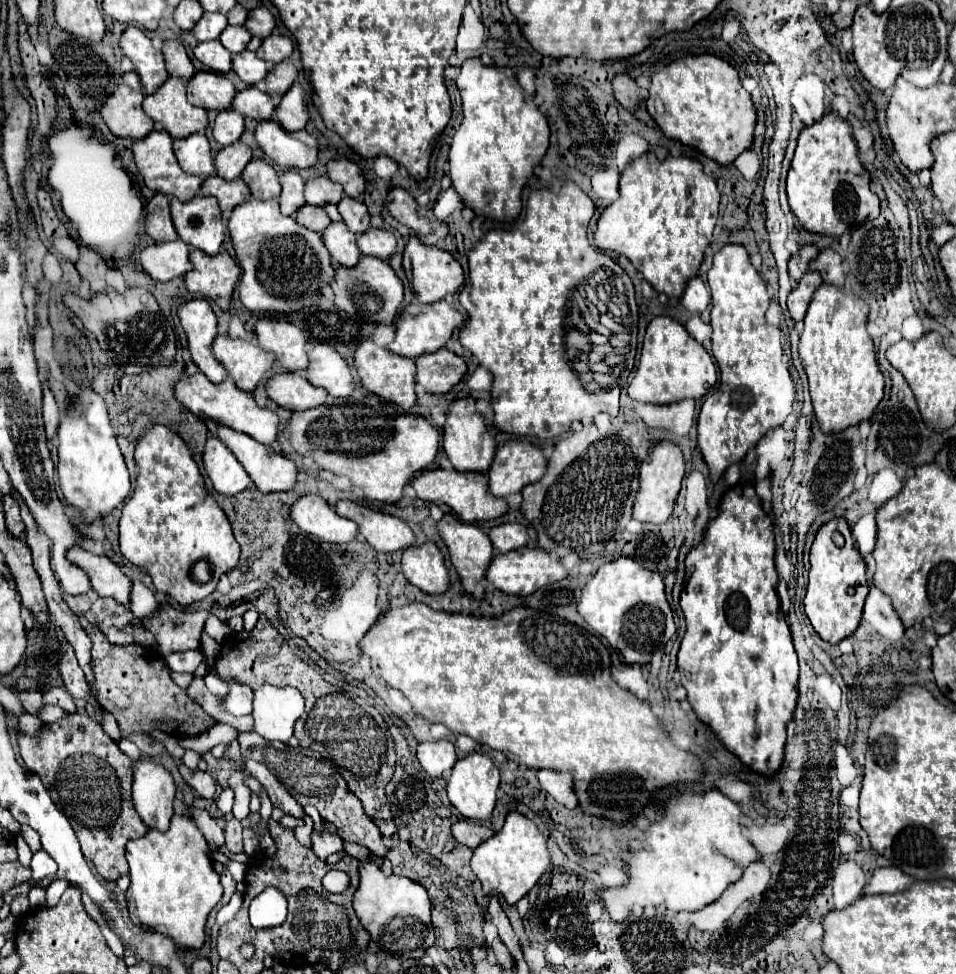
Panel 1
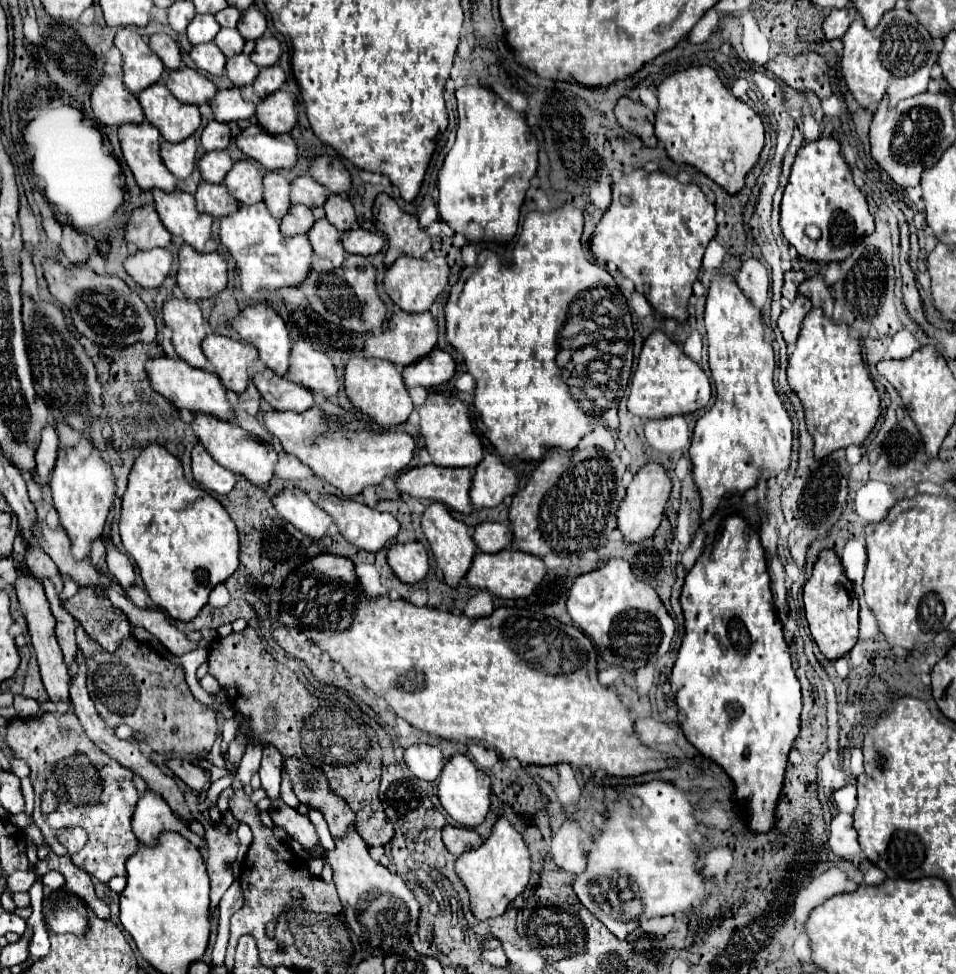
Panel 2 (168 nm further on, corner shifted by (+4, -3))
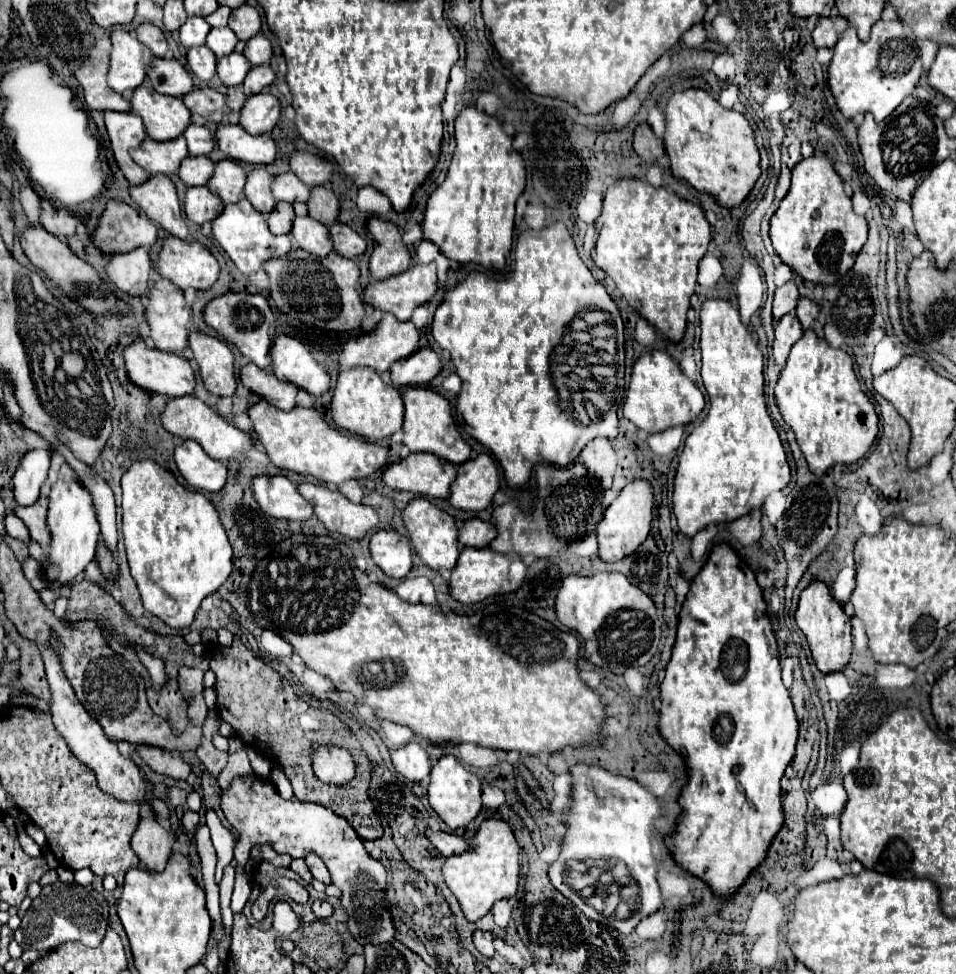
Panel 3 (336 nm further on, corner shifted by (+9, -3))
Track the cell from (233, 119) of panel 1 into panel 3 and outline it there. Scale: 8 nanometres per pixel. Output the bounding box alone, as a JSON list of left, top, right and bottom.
[183,125,215,157]

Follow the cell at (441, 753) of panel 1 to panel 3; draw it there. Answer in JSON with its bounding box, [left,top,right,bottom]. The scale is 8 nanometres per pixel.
[391,741,431,781]

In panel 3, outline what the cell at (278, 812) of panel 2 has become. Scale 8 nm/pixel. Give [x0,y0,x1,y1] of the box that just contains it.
[305,855,331,885]

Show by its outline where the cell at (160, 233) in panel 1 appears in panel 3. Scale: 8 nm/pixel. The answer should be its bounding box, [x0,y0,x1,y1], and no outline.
[91,199,157,253]

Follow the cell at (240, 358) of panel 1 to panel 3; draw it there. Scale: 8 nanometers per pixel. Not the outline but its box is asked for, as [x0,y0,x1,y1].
[189,333,237,397]

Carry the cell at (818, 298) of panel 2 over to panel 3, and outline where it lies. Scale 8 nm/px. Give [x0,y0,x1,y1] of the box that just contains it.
[795,297,819,331]

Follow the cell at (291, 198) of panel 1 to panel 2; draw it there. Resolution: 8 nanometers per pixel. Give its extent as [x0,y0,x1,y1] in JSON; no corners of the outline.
[264,171,292,219]

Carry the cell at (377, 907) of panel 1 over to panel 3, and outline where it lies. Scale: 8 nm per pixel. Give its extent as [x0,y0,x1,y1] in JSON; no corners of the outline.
[219,775,395,945]

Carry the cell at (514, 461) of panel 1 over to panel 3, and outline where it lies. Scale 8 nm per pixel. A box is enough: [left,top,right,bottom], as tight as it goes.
[447,453,497,511]

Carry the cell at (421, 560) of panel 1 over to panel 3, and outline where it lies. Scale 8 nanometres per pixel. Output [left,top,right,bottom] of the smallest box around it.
[371,529,411,579]

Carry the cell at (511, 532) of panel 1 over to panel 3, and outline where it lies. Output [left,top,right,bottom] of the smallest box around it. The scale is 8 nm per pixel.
[459,517,497,549]

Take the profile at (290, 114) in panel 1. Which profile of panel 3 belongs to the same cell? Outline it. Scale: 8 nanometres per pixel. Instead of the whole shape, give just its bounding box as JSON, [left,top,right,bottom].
[239,93,281,135]

